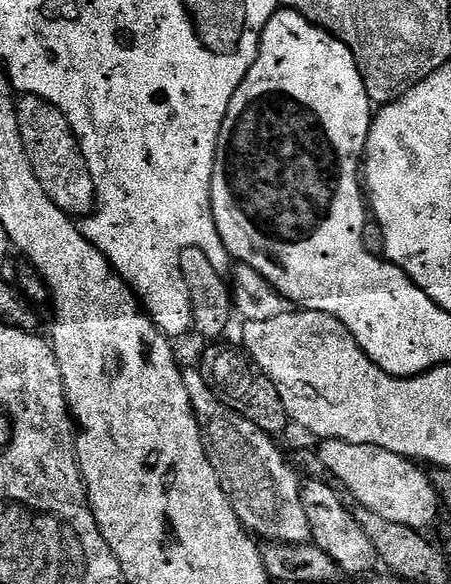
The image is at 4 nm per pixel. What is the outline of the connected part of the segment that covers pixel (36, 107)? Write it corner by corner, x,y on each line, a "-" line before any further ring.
34,94
18,97
16,104
23,148
27,148
27,160
31,160
31,168
35,168
39,184
43,184
43,192
47,192
47,196
51,196
53,203
65,214
92,214
97,204
95,180
91,180
79,140
63,112

